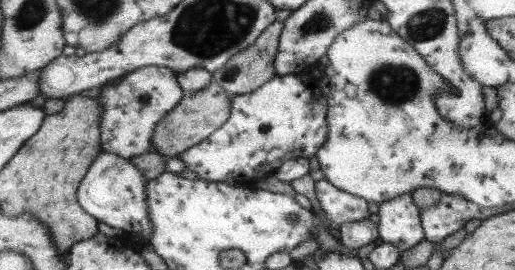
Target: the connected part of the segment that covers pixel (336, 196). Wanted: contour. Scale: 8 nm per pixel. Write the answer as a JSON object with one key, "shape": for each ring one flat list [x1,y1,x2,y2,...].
{"shape":[[326,179,315,183,315,194,329,221,328,230,338,241,342,223,360,221,371,215,365,199,340,191]]}

